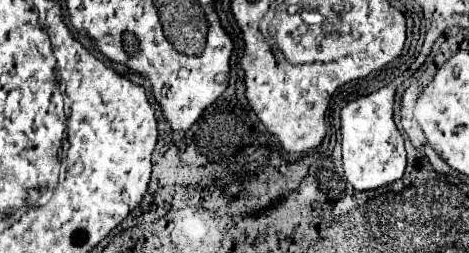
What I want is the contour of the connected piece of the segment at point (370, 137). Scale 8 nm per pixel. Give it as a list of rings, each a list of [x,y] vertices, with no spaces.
[[[403,77],[385,85],[383,89],[359,97],[341,109],[341,145],[343,145],[343,171],[345,179],[357,191],[377,189],[391,181],[397,181],[405,173],[405,145],[393,121],[393,101],[395,89],[401,85]]]

